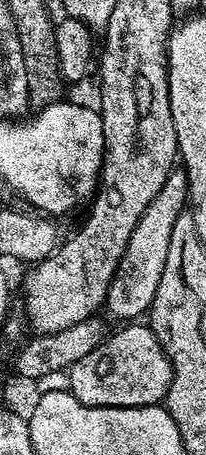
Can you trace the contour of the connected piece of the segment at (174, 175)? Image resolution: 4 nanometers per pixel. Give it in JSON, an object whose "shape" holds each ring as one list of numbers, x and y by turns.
{"shape":[[174,169,167,181,163,181,163,189,155,193,151,205,143,209,143,217,139,217,107,289,103,307,115,318,121,319,117,321,140,320,152,307,155,289,159,289,159,277,163,277,163,265,167,265,167,245,171,245,171,229,175,229,175,221,186,214,189,202,189,176,184,170]]}

